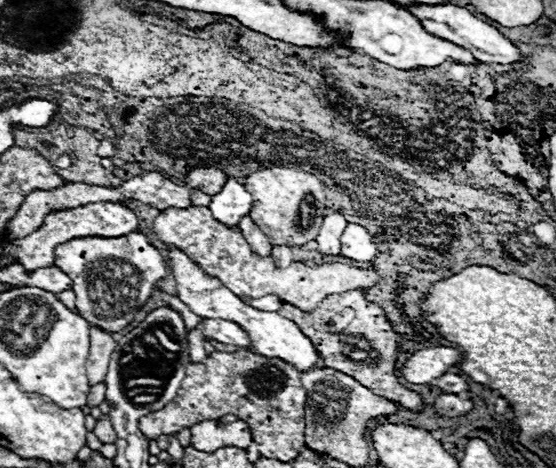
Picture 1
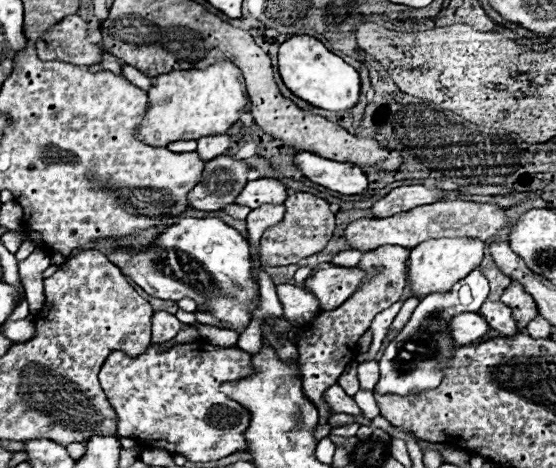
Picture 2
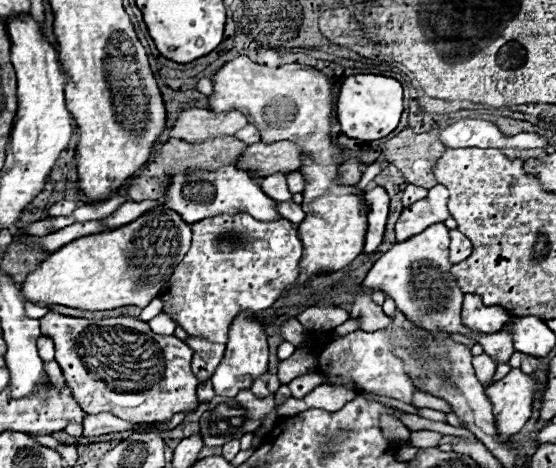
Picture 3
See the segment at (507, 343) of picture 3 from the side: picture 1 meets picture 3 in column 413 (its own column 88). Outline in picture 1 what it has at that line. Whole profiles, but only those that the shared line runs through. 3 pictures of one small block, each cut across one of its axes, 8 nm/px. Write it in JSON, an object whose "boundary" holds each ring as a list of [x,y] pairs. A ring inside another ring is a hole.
{"boundary":[[[140,232],[120,238],[86,236],[60,244],[56,248],[56,266],[74,282],[76,308],[82,316],[108,332],[126,328],[166,274],[164,258]]]}

